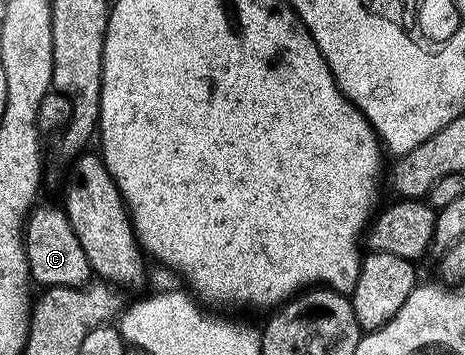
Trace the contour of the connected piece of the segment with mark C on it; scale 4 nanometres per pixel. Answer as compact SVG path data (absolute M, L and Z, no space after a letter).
M36 204L27 218L24 229L26 239L27 265L30 267L30 278L41 287L73 286L79 288L92 278L92 271L85 251L73 232L66 213L60 206Z

